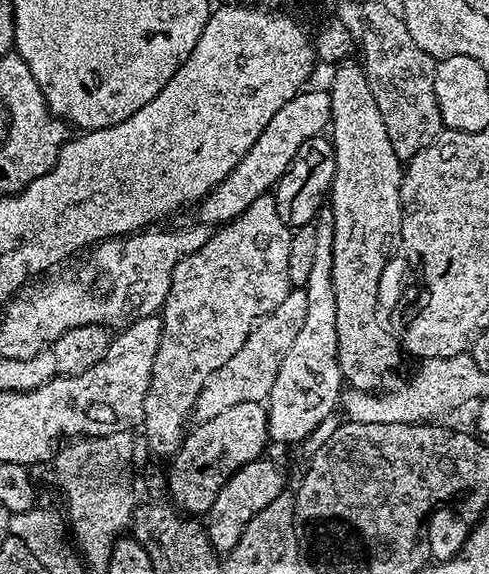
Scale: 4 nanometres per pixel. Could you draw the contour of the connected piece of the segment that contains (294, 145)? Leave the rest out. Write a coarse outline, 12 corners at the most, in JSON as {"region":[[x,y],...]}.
{"region":[[301,90],[200,200],[201,224],[246,213],[302,141],[331,124],[331,94]]}

